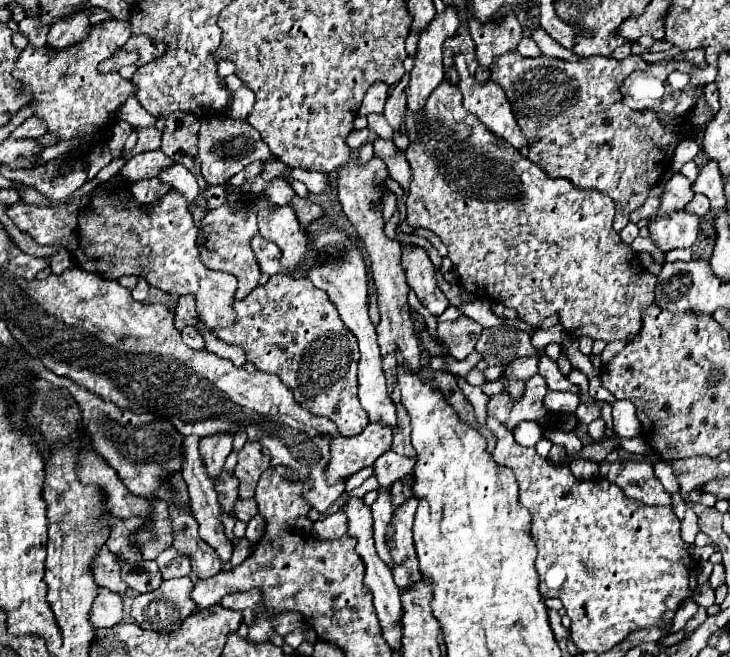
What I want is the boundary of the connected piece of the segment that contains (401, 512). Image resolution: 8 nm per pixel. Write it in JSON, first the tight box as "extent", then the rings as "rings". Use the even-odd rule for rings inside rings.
{"extent":[391,497,421,589],"rings":[[[409,497],[407,503],[397,509],[395,519],[391,523],[391,527],[395,529],[395,547],[391,549],[391,555],[395,559],[393,577],[399,589],[411,587],[415,581],[421,579],[419,561],[415,557],[415,547],[413,547],[413,533],[411,533],[415,511],[417,511],[417,501],[415,497]]]}

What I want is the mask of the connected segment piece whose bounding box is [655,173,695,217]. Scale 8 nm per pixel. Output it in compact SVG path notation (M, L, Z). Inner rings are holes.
M675 173L673 179L665 185L663 201L661 201L661 207L659 207L655 217L661 217L661 215L671 213L675 209L683 209L691 201L691 195L695 195L691 185L693 183L687 177L683 177L681 173Z

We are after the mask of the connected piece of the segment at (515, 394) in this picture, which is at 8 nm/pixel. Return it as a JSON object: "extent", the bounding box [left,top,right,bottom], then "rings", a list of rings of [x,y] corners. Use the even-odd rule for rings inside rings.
{"extent":[505,381,525,401],"rings":[[[509,381],[505,385],[505,393],[511,397],[511,401],[519,401],[519,397],[523,397],[523,389],[525,389],[523,381]]]}

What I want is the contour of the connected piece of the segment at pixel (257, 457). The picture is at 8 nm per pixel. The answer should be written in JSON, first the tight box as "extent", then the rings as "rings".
{"extent":[234,441,269,499],"rings":[[[247,441],[239,451],[239,463],[234,474],[239,479],[239,497],[249,499],[255,495],[255,485],[263,471],[269,469],[269,457],[261,453],[259,441]]]}

